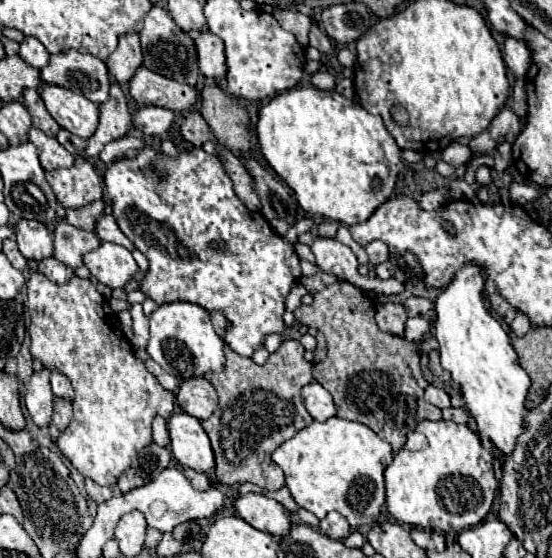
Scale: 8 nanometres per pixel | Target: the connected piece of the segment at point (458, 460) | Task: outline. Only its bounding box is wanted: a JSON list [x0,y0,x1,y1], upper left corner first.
[385,420,499,530]

